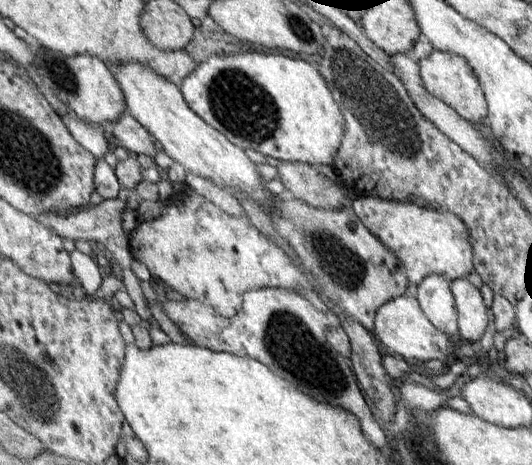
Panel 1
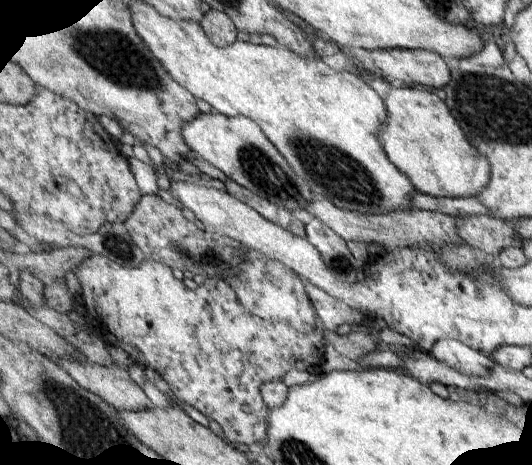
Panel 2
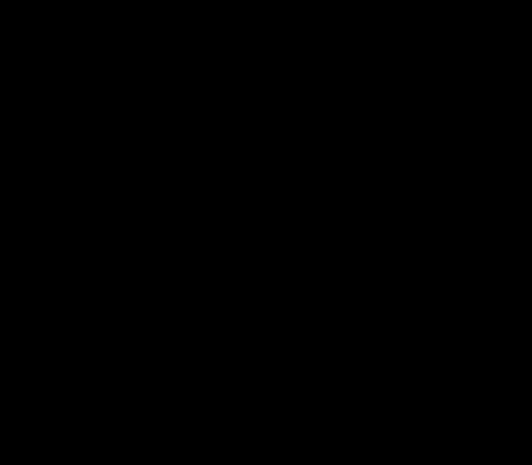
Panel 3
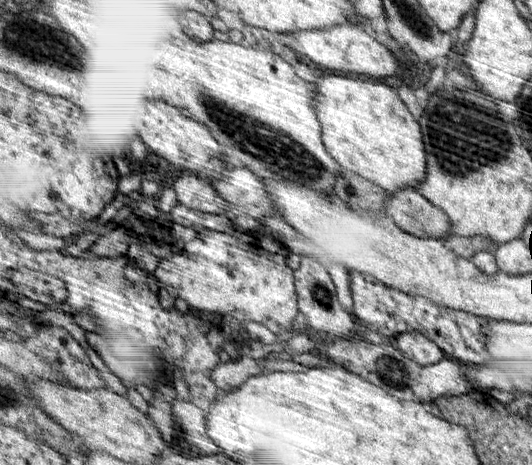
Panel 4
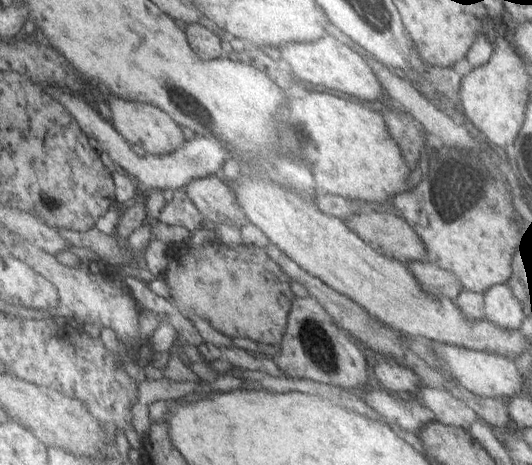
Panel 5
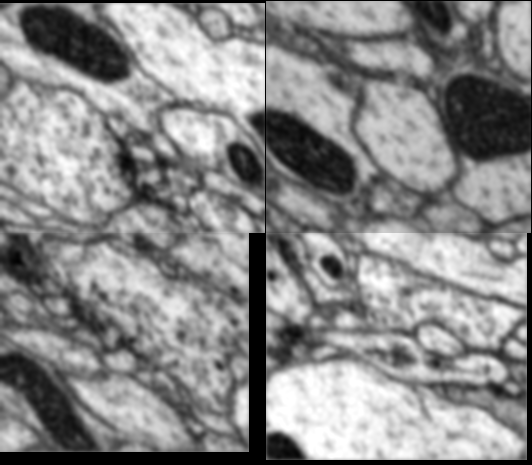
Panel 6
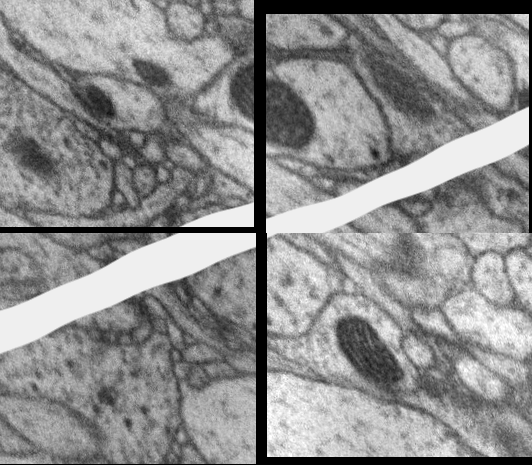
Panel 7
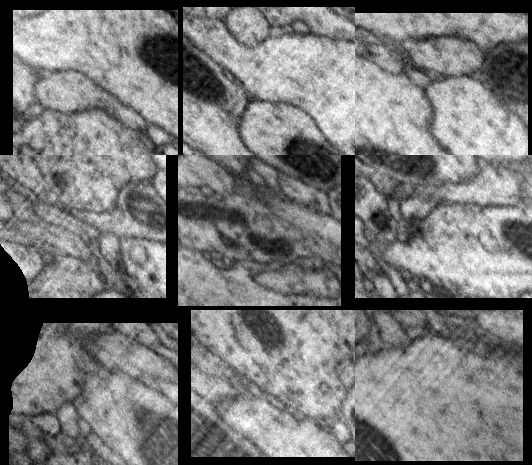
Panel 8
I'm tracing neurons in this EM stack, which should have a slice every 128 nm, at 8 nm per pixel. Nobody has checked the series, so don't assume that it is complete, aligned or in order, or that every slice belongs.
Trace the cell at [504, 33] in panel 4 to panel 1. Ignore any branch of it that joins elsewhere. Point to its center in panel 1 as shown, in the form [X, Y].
[449, 78]

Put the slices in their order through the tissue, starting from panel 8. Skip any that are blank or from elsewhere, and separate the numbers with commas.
8, 2, 6, 4, 5, 7, 1

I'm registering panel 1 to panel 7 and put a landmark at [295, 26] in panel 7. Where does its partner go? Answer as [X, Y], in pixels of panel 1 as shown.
[285, 33]

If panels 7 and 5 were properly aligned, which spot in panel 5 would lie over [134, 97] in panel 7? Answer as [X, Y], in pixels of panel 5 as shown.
[139, 110]

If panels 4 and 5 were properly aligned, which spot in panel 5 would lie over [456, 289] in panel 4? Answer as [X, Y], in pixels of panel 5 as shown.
[449, 325]

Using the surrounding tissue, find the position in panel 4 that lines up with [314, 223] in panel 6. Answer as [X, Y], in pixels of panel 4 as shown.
[301, 232]

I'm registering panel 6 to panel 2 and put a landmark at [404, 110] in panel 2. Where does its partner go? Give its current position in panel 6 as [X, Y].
[402, 111]

